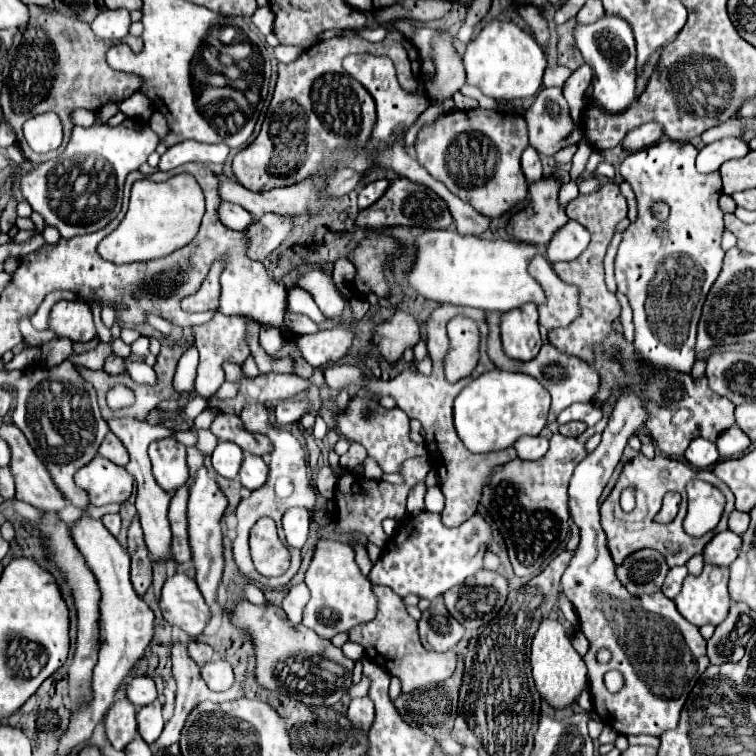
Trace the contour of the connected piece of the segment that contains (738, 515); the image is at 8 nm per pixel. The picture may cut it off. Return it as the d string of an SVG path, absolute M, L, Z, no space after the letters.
M734 510L734 512L730 514L730 518L728 518L728 528L730 528L732 532L736 532L736 534L742 534L742 532L748 528L748 524L750 524L750 516L748 516L746 512Z

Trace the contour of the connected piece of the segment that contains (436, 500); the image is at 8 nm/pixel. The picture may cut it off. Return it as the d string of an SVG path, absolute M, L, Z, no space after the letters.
M430 486L428 492L426 492L426 510L440 514L442 508L444 508L444 496L442 496L440 488L438 486Z

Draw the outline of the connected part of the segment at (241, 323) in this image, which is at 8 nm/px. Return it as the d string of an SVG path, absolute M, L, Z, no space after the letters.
M214 314L214 318L202 326L194 328L194 342L200 352L200 364L198 364L198 376L196 376L196 392L204 398L214 396L214 392L222 386L224 382L224 362L234 362L238 366L244 364L244 360L250 355L250 350L246 346L246 320L242 316L224 316L224 314Z

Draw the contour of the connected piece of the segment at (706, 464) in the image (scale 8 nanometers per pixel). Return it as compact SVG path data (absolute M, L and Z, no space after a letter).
M694 438L684 454L690 466L694 468L710 468L712 464L718 462L718 448L714 442L704 440L704 438Z

